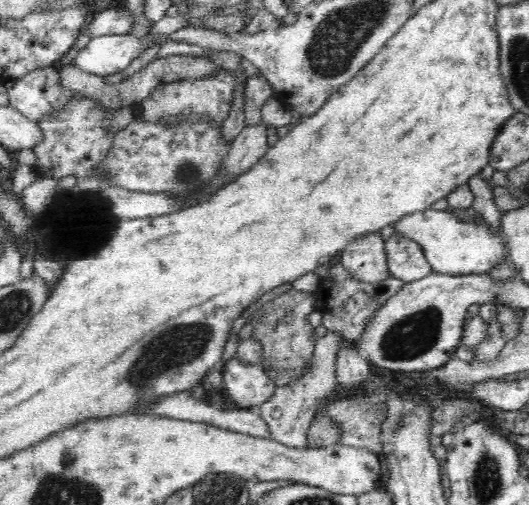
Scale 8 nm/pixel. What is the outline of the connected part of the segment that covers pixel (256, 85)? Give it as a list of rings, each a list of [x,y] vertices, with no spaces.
[[[263,73],[247,77],[245,125],[252,125],[261,121],[261,108],[267,99],[276,96],[273,85],[267,80],[268,78]]]

